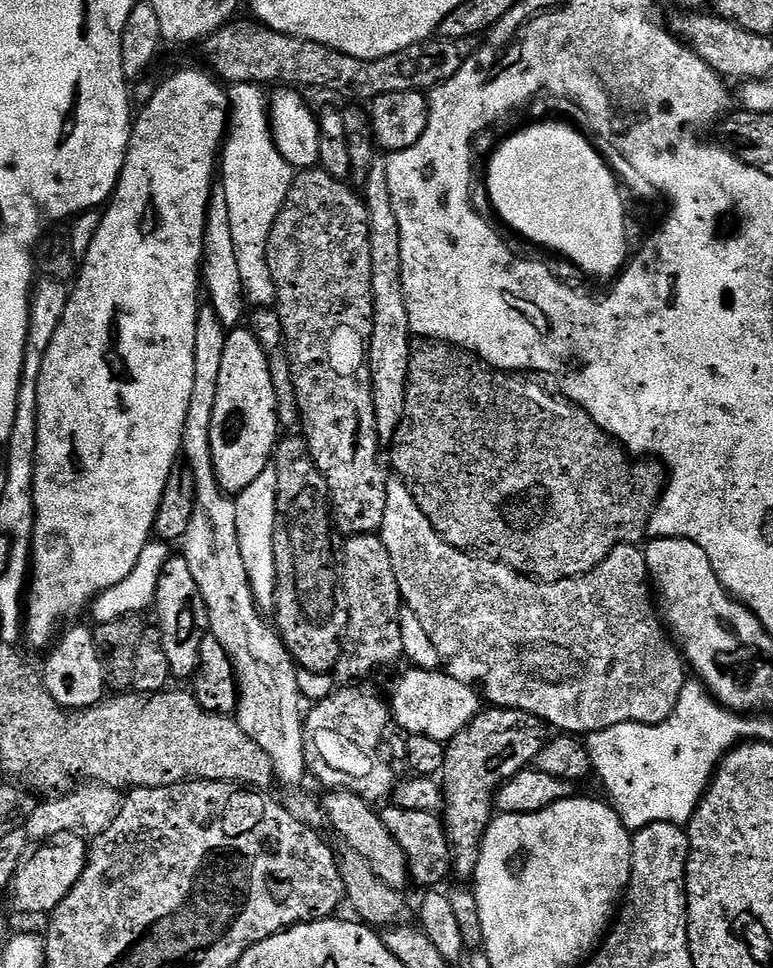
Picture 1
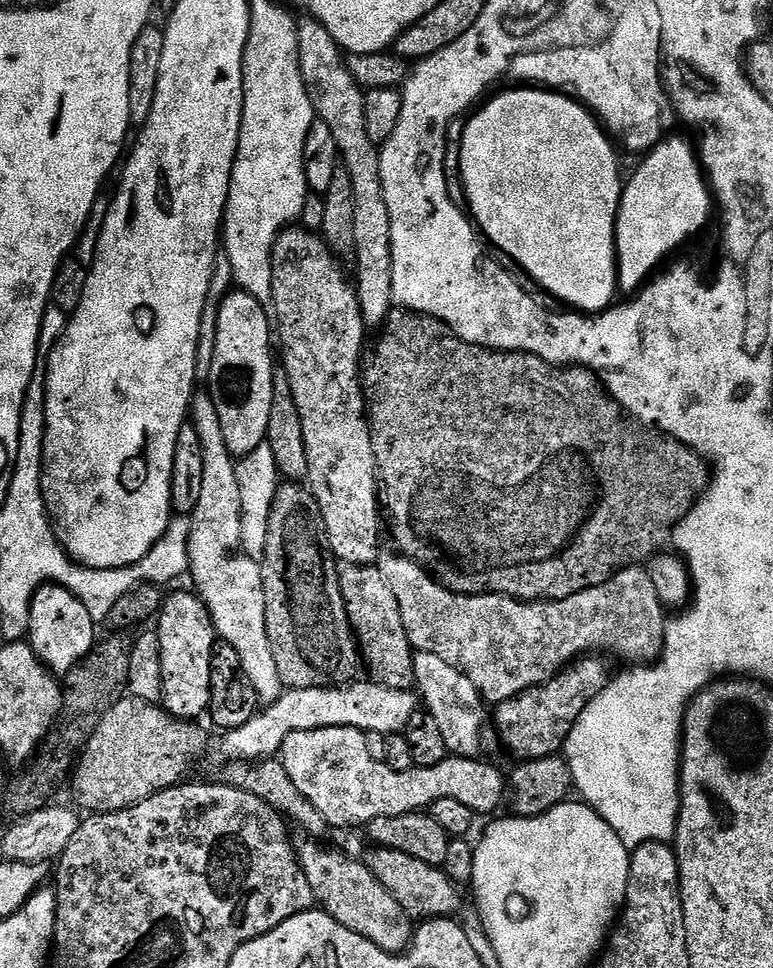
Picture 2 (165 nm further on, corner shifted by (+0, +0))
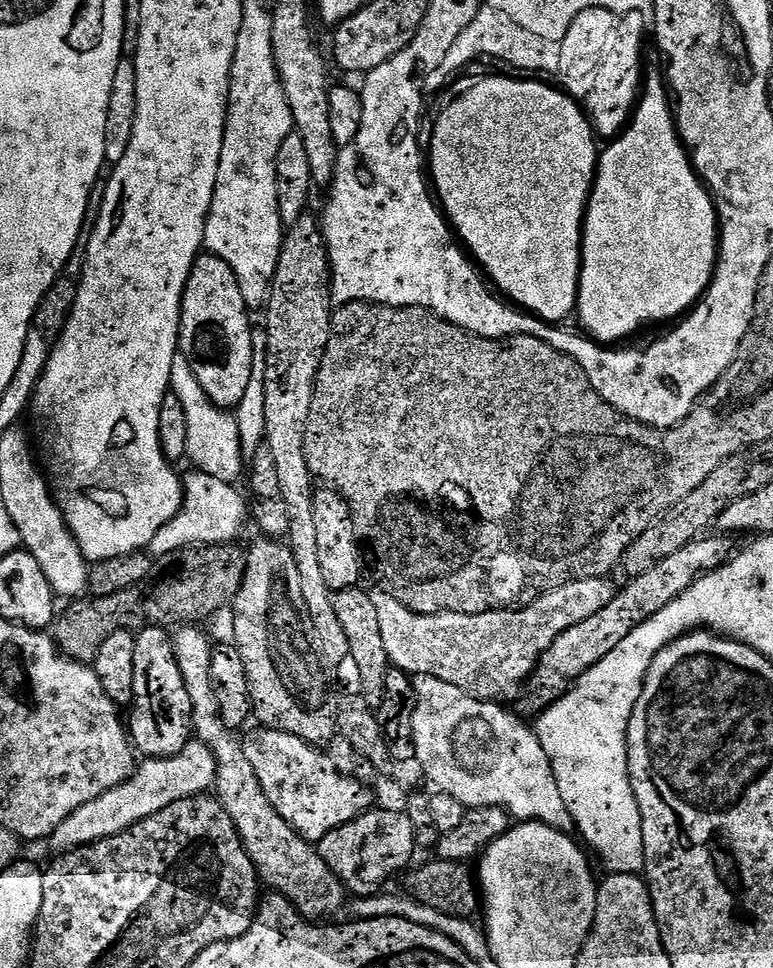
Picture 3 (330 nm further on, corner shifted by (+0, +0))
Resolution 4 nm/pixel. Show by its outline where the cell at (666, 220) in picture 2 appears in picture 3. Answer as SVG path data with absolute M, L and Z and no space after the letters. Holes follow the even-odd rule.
M652 100L645 106L644 112L637 111L630 126L632 129L625 134L621 140L616 140L607 149L603 149L600 163L600 177L598 189L594 196L593 220L588 227L589 233L586 237L586 252L592 257L590 262L589 286L586 286L586 298L590 301L590 306L586 308L586 332L589 337L600 342L611 342L621 340L632 334L632 328L636 324L643 326L644 320L656 320L659 316L672 316L672 312L680 313L687 308L695 308L701 303L702 297L709 291L708 283L718 272L716 255L720 252L720 220L716 217L716 204L712 201L713 193L706 187L705 181L696 177L693 161L689 153L684 153L684 148L680 145L681 133L678 131L678 124L671 113L668 112L668 104L665 101Z

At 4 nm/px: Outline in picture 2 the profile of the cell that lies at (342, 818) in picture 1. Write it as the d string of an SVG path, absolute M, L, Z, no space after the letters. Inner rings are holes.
M373 847L373 852L366 857L369 870L390 890L394 902L402 906L402 910L410 918L417 921L439 920L441 918L452 918L460 908L460 892L458 885L444 873L442 867L427 865L419 858L411 857L400 849Z

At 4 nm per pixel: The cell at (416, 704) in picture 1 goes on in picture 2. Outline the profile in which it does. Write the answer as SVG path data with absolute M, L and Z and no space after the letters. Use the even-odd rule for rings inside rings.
M349 682L334 688L288 688L281 692L280 697L274 703L261 707L256 715L250 718L250 722L240 727L229 729L223 736L220 750L224 760L228 762L255 762L275 757L279 753L282 742L290 738L290 734L302 730L322 730L323 728L357 728L362 733L392 732L403 733L411 715L418 710L418 700L411 691L387 688L373 682Z

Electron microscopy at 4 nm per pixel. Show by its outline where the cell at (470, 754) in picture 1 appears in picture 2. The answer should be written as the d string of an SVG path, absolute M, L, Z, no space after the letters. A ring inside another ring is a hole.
M600 654L577 658L555 680L535 684L514 698L495 705L496 732L501 742L508 744L509 750L516 755L517 761L555 756L563 749L582 710L586 710L592 699L610 683L608 664L603 659L607 660Z

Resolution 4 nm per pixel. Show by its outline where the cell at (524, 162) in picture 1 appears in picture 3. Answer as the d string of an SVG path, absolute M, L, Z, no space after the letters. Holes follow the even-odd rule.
M499 74L481 79L481 84L474 85L465 96L458 97L441 116L439 114L435 117L431 143L431 156L436 160L436 179L433 182L438 188L439 203L458 231L467 251L475 250L480 252L480 256L484 256L482 268L492 268L492 272L496 272L496 280L500 280L500 284L504 284L504 288L508 288L512 296L520 296L524 304L540 308L544 316L564 316L564 312L572 308L572 292L576 292L576 244L586 244L586 237L580 232L580 208L590 206L590 197L598 180L602 152L599 147L596 149L596 136L592 133L593 121L567 91L559 87L551 88L548 84L539 84L536 80L514 79L509 75Z

